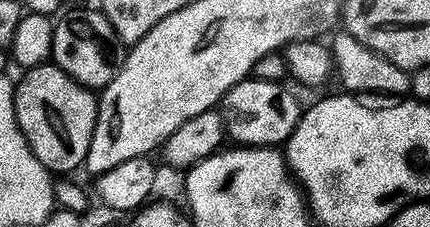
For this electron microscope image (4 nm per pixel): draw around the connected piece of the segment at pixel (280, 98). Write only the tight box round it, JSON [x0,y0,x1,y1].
[219,79,303,147]

